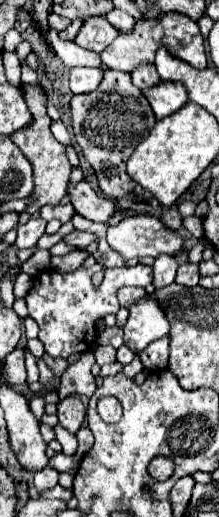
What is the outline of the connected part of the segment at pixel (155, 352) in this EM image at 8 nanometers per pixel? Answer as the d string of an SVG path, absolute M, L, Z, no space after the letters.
M164 336L164 338L158 338L154 344L150 344L144 352L140 352L144 368L148 368L148 370L166 368L166 364L168 364L168 344L170 344L170 338Z

